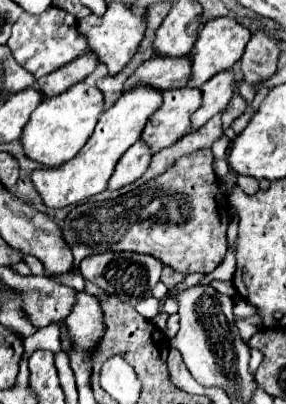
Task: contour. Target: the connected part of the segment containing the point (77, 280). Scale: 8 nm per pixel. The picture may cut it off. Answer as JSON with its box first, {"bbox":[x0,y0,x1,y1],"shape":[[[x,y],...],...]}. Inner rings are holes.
{"bbox":[54,272,86,292],"shape":[[[76,272],[76,274],[68,274],[68,276],[62,276],[62,278],[54,278],[56,282],[60,282],[60,284],[68,284],[68,286],[72,286],[76,292],[84,292],[84,288],[86,288],[86,284],[84,284],[84,278]]]}

